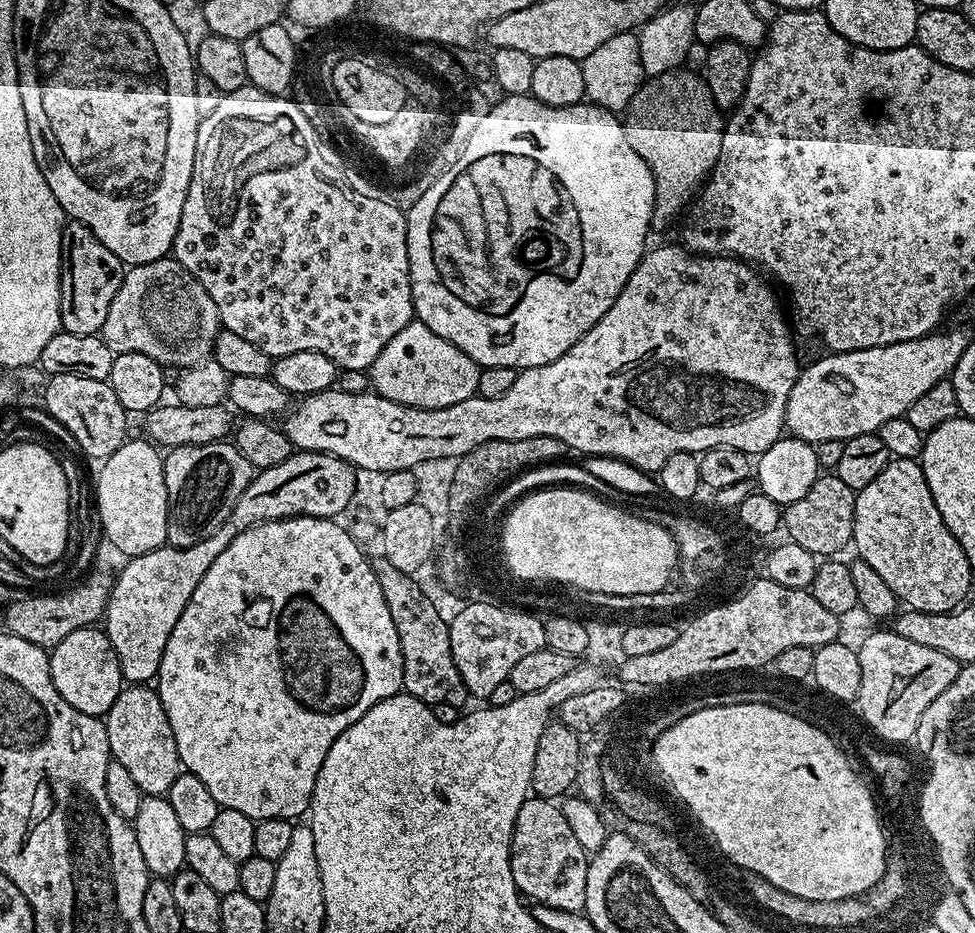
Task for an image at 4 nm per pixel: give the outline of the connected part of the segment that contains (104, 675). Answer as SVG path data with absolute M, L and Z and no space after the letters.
M96 626L79 628L66 634L66 638L62 638L62 642L51 649L48 661L58 694L62 694L62 698L66 698L74 710L82 710L82 714L103 717L110 706L114 706L125 683L118 666L118 654L114 654L114 646L110 646L107 632Z

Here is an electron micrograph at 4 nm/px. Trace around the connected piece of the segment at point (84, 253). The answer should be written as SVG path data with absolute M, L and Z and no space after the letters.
M65 223L60 243L60 327L70 334L99 333L110 302L124 281L126 265L84 224Z

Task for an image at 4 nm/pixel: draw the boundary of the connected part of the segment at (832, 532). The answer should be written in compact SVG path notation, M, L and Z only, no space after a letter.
M821 474L803 498L783 509L782 528L788 531L787 539L802 546L802 550L810 550L817 558L832 558L852 544L855 509L856 493L852 488L835 474Z

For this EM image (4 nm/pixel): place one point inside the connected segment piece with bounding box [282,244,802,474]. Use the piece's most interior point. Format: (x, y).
(695, 353)

